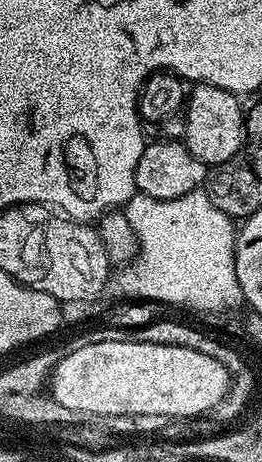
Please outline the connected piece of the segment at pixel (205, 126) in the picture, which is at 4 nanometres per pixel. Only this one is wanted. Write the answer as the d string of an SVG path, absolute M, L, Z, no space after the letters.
M201 83L189 90L184 106L186 117L186 137L184 144L200 163L207 167L217 167L228 163L242 146L246 144L246 113L240 102L239 94L224 91L224 87L212 87Z

